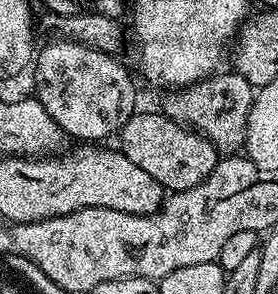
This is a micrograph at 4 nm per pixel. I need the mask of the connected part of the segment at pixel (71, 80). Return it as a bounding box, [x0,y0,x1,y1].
[32,38,136,142]

